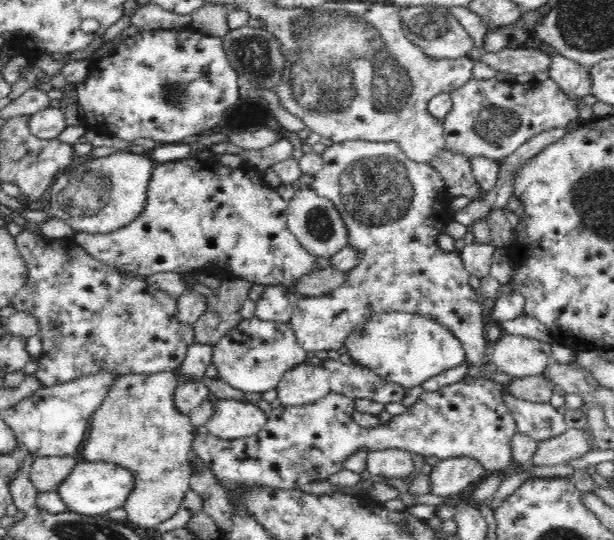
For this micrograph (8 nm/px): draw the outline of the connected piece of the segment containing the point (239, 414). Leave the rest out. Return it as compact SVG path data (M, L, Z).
M216 399L206 429L220 439L240 439L265 428L267 413L248 400Z

